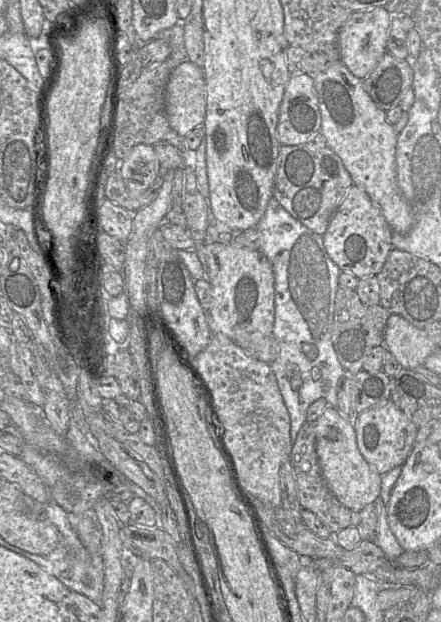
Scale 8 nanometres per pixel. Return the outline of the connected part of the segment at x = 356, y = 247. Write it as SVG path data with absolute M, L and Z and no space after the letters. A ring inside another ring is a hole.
M352 185L330 220L323 235L325 250L343 272L362 279L377 276L392 250L393 231L370 196L357 185Z

